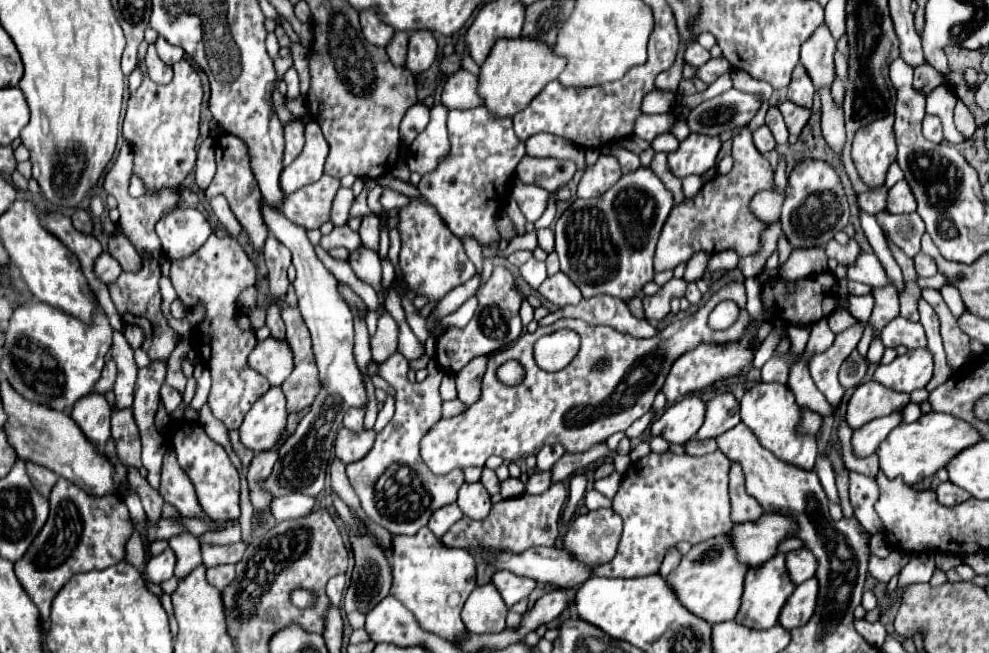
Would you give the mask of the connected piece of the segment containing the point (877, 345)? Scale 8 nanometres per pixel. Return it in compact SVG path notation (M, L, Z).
M873 339L871 341L871 347L869 347L869 351L867 351L867 359L869 359L869 363L879 363L879 359L881 359L881 355L883 355L883 351L885 351L885 347L883 347L883 341L881 339Z

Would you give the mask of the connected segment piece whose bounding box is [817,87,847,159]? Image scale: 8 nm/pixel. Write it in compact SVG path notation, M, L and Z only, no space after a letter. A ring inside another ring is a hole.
M819 87L817 93L819 93L821 105L823 105L823 109L821 109L823 137L825 137L827 145L831 147L831 151L841 159L841 151L843 151L845 139L847 139L847 137L843 137L843 107L833 101L831 87Z

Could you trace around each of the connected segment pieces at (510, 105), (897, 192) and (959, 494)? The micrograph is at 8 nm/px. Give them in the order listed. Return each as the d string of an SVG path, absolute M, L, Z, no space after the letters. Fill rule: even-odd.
M499 39L487 61L481 65L479 73L479 87L477 93L483 101L483 107L487 107L489 113L495 113L495 117L513 117L515 113L523 111L527 103L553 79L559 77L559 73L565 69L563 57L557 57L551 53L547 45L541 45L533 39Z
M899 181L889 189L889 203L887 203L887 211L889 213L911 213L917 209L915 197L907 185L907 181Z
M949 481L941 483L935 493L937 493L939 505L943 505L943 507L955 507L955 505L959 505L959 503L963 503L963 501L967 501L971 497L967 491L959 489L957 485L953 485Z

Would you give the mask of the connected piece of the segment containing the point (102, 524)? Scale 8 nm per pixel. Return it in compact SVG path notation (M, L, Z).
M59 479L49 495L51 513L27 553L15 563L15 575L25 593L37 605L41 621L49 621L51 601L59 589L75 575L93 569L105 569L125 559L125 543L129 541L131 517L119 493L91 497L67 479Z

